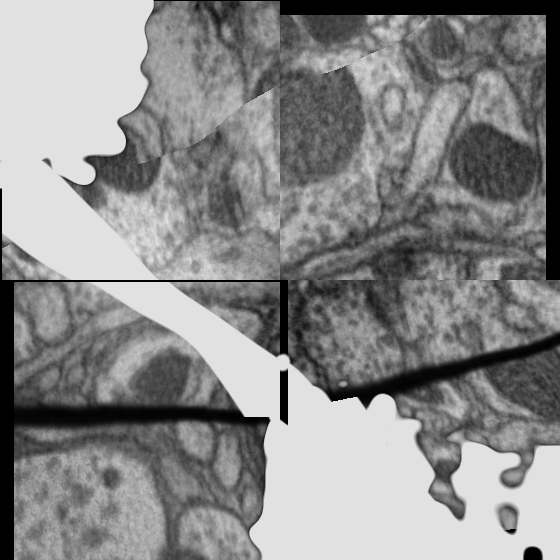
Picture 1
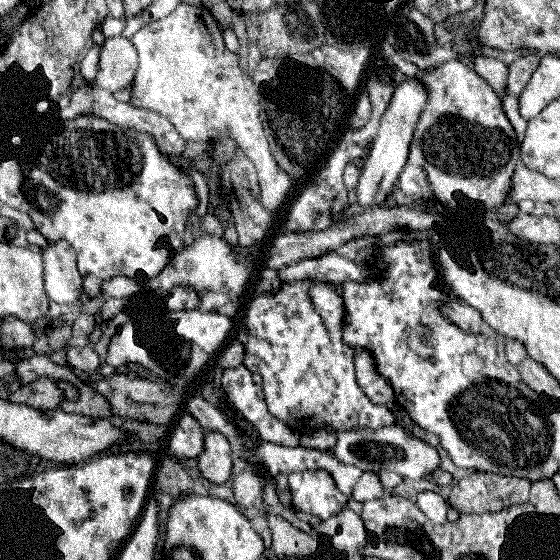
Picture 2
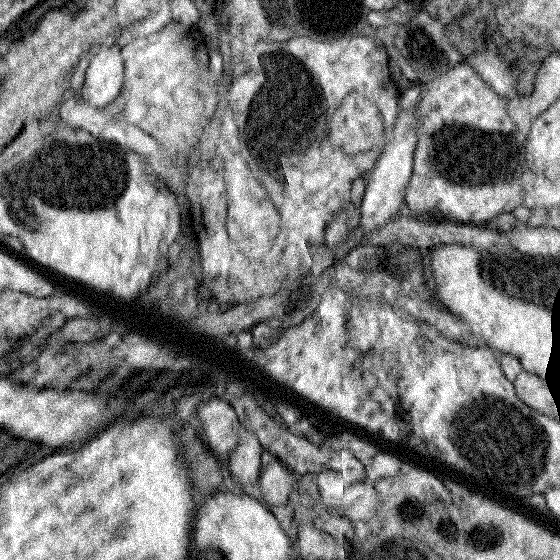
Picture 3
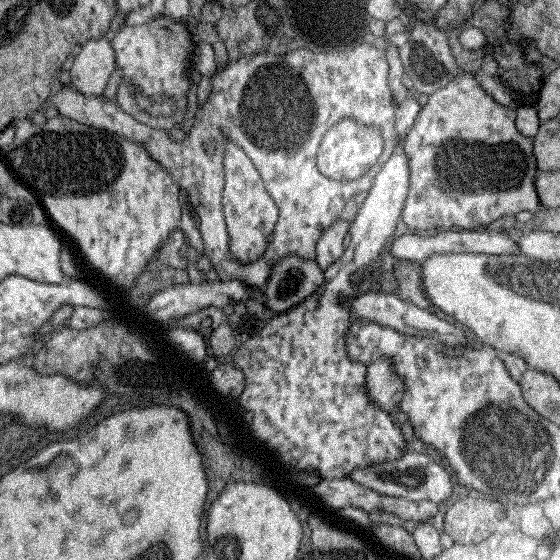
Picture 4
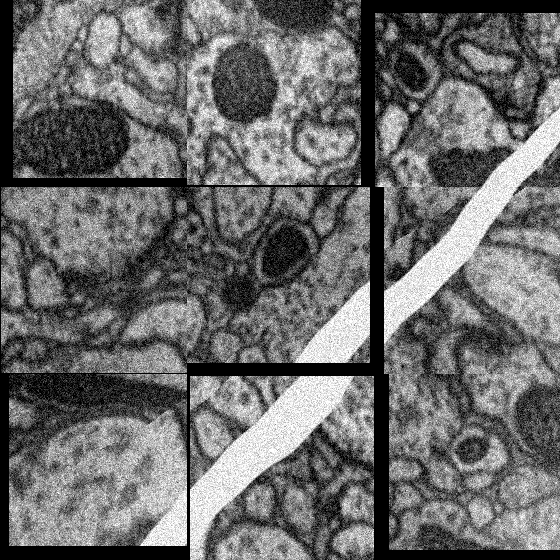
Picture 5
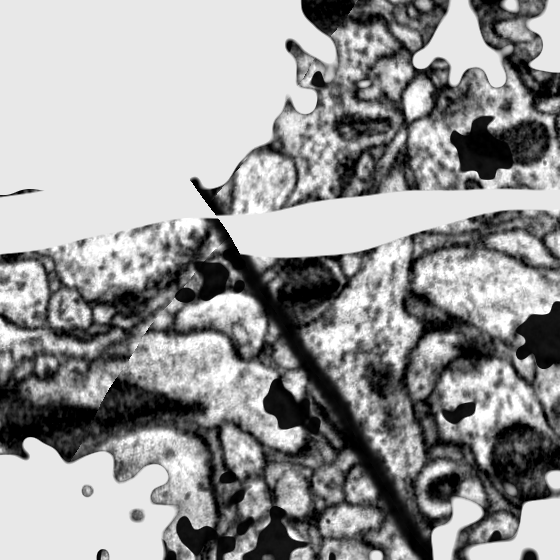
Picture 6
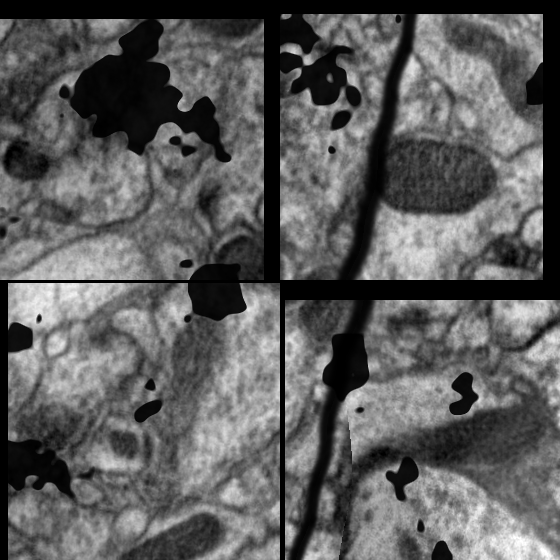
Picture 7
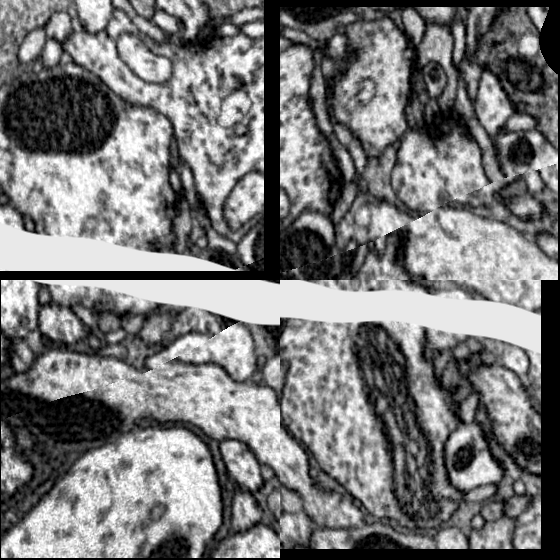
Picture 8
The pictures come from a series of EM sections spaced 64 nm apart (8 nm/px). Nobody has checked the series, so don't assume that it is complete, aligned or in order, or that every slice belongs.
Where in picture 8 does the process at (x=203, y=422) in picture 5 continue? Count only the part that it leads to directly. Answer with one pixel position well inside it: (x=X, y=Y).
(x=245, y=470)

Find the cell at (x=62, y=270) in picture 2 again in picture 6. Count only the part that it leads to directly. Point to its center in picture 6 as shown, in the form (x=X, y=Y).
(x=68, y=313)

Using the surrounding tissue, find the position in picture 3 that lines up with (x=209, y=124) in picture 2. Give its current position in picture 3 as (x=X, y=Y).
(x=188, y=144)

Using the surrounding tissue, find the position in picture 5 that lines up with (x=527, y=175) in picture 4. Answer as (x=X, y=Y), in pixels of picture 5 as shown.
(x=557, y=181)

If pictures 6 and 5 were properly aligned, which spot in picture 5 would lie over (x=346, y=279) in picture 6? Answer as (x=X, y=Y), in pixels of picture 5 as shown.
(x=322, y=243)

